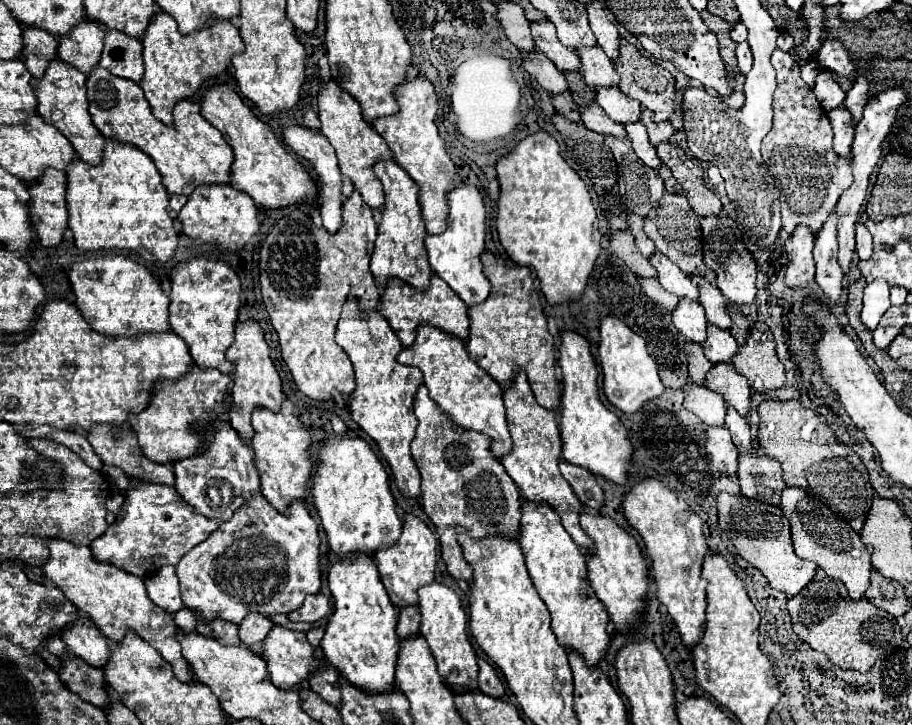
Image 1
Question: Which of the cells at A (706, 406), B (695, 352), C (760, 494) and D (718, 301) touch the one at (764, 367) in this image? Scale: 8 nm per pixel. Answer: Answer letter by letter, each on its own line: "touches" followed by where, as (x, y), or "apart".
A: apart
B: apart
C: apart
D: apart

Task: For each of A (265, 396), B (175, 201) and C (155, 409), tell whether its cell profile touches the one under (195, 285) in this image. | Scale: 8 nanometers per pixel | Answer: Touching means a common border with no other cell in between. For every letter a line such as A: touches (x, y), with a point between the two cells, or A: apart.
A: touches (232, 342)
B: apart
C: touches (204, 367)

